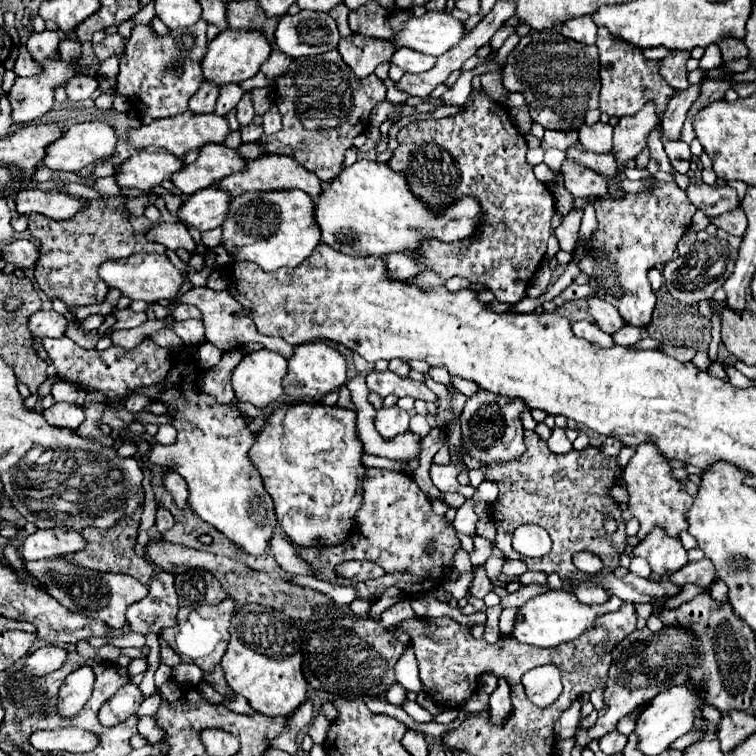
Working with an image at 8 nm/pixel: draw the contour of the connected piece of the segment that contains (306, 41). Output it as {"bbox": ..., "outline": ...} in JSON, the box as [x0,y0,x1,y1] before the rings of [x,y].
{"bbox":[275,10,339,58],"outline":[[[301,10],[295,16],[285,14],[279,20],[275,44],[291,58],[317,56],[337,48],[339,30],[329,14]]]}

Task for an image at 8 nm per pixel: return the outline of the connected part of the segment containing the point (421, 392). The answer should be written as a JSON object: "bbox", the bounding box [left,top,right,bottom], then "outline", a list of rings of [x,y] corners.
{"bbox":[367,370,437,402],"outline":[[[391,370],[369,372],[367,374],[367,388],[371,392],[377,392],[381,398],[395,394],[399,398],[411,396],[411,398],[419,398],[425,402],[437,402],[437,396],[423,382],[415,382],[411,378],[401,378],[401,376],[393,374]]]}

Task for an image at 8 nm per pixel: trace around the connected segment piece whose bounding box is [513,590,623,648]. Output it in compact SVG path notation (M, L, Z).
M551 590L547 594L535 596L525 606L519 608L519 614L523 616L523 620L515 622L513 636L523 644L551 648L551 646L557 646L561 642L577 640L577 636L581 636L581 634L589 632L589 628L593 628L593 624L597 622L599 616L603 616L609 610L617 610L621 604L623 602L617 596L613 596L607 604L583 604L577 600L577 596L573 592Z

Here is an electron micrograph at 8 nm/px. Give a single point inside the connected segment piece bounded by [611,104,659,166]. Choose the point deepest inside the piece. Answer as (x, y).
(629, 135)

